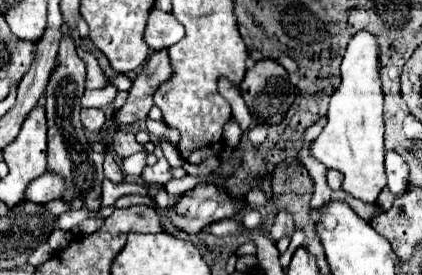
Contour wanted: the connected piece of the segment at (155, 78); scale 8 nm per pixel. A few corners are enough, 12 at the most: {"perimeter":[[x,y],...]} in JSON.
{"perimeter":[[167,50],[153,52],[135,78],[113,128],[145,120],[153,92],[169,80]]}

